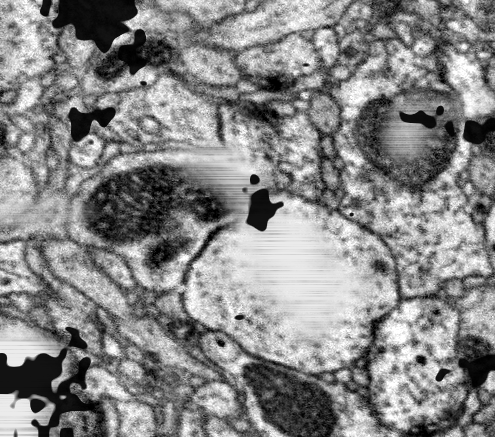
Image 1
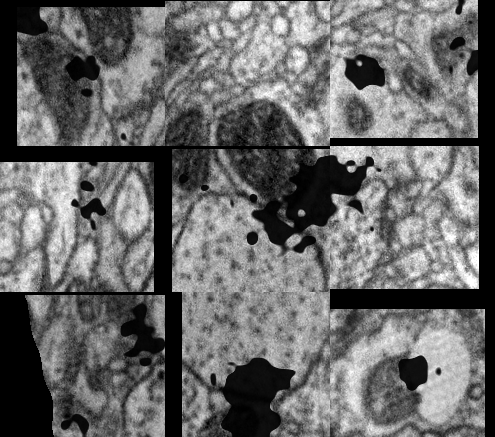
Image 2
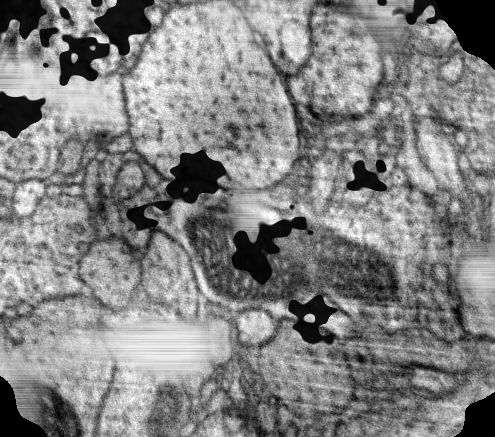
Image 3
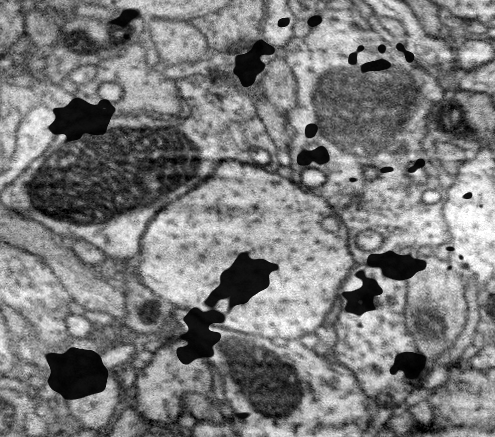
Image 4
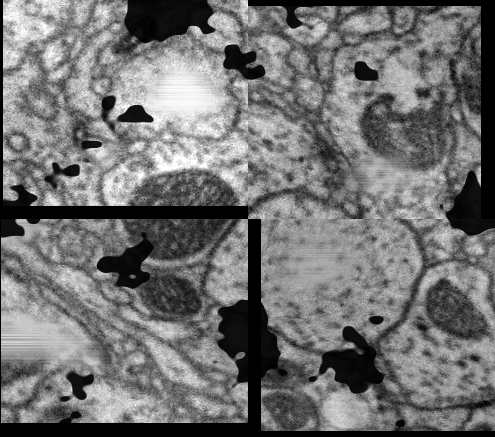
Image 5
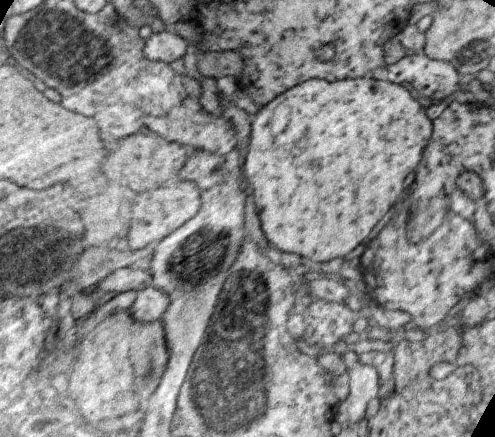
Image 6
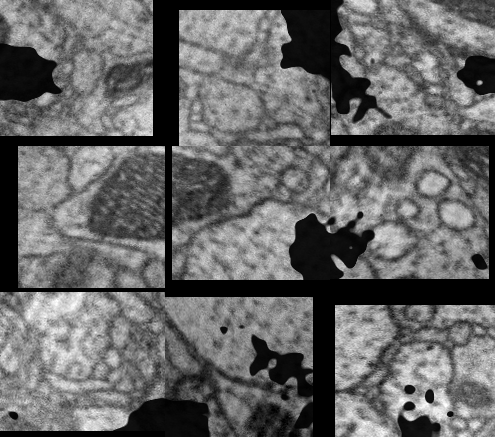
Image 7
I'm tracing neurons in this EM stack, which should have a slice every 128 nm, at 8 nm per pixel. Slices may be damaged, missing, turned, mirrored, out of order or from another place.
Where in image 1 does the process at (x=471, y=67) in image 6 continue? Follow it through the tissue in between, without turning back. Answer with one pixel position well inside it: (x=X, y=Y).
(x=484, y=342)

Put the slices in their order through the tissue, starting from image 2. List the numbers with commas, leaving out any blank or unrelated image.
2, 5, 1, 4, 7, 3, 6

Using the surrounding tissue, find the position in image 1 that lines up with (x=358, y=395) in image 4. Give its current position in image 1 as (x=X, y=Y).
(x=400, y=420)

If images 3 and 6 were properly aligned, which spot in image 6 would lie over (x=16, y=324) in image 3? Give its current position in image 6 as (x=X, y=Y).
(x=36, y=90)

